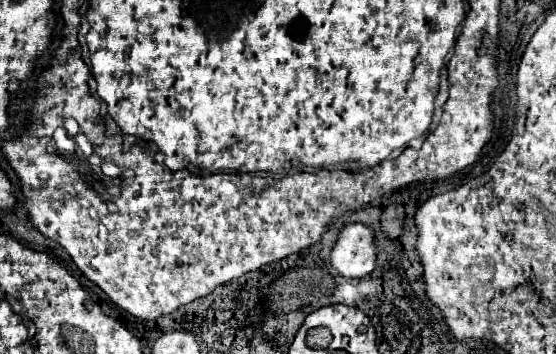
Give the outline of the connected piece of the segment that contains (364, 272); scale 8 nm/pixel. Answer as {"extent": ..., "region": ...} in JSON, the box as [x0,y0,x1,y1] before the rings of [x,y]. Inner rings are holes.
{"extent":[332,224,376,278],"region":[[[348,224],[332,250],[332,268],[346,278],[364,278],[376,268],[376,234],[370,226]]]}

